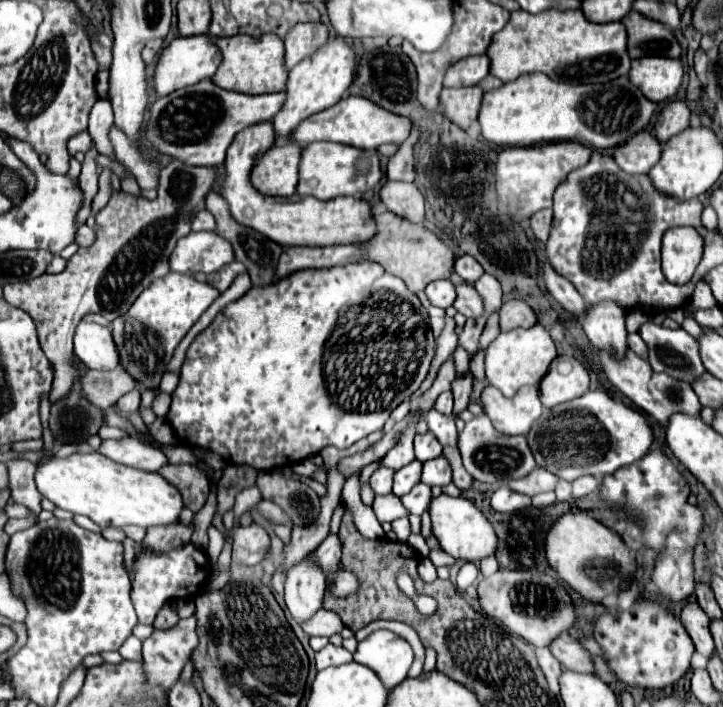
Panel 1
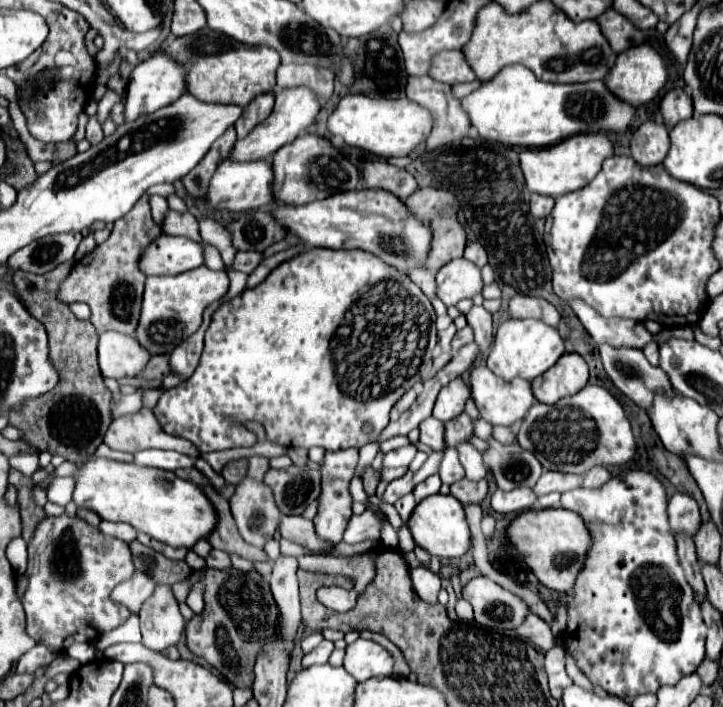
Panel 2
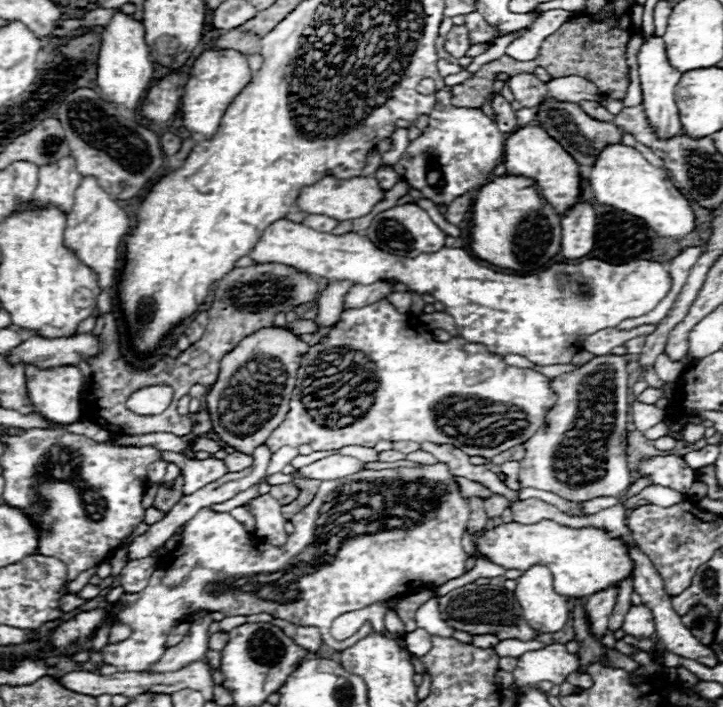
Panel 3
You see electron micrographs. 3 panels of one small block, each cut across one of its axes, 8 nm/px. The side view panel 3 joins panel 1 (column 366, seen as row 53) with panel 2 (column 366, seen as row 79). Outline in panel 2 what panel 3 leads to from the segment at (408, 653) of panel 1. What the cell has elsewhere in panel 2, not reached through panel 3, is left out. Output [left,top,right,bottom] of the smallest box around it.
[344,638,394,682]

